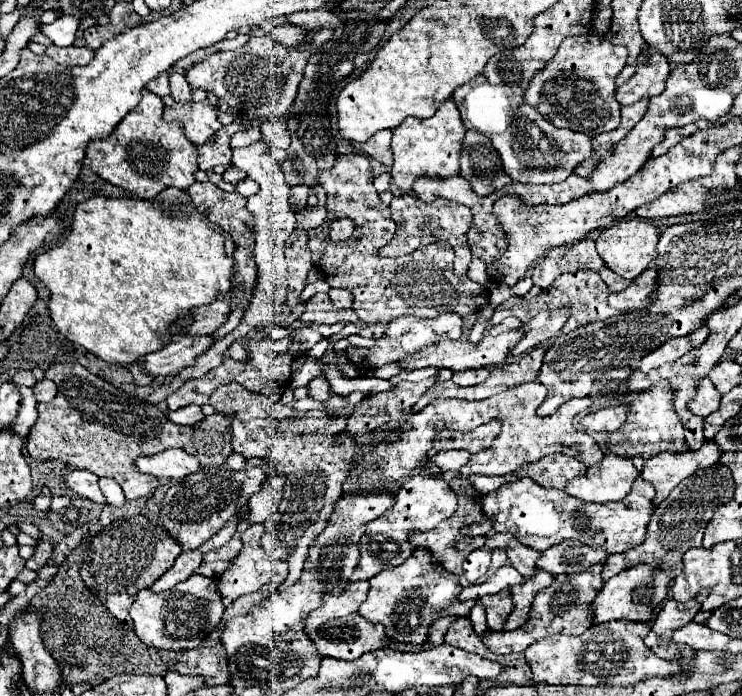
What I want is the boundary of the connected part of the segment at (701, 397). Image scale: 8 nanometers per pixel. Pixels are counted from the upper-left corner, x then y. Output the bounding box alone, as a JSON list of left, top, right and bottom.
[689,379,721,417]

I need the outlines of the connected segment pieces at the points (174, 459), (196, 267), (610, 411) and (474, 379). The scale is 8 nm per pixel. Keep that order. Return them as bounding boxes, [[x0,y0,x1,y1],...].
[[135,449,199,479],[35,189,233,365],[581,403,629,433],[452,367,491,387]]

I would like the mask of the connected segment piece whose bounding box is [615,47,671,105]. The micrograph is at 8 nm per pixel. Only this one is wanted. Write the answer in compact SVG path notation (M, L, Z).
M645 47L637 61L643 61L637 65L637 73L617 89L615 99L621 105L637 103L643 97L659 95L665 89L665 79L671 71L669 59L653 47Z

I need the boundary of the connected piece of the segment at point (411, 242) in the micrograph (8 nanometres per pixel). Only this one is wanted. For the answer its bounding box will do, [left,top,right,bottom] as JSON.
[380,193,473,275]

